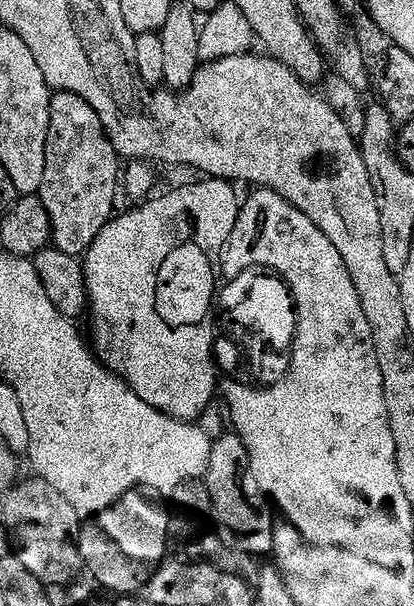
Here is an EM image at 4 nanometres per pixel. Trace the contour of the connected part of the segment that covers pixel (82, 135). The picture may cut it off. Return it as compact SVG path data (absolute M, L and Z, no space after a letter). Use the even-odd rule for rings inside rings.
M55 92L49 102L45 178L37 193L49 214L53 247L61 254L86 257L99 231L113 219L115 188L117 192L120 184L121 157L113 150L97 110L77 94Z

